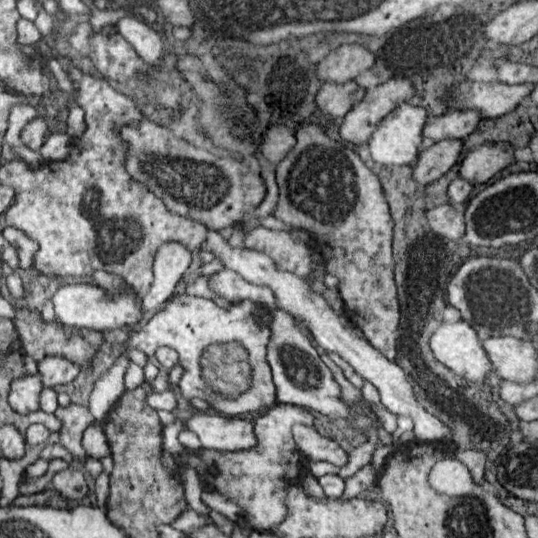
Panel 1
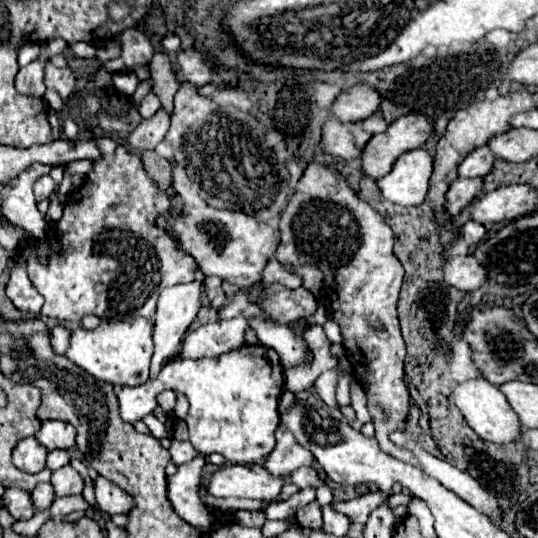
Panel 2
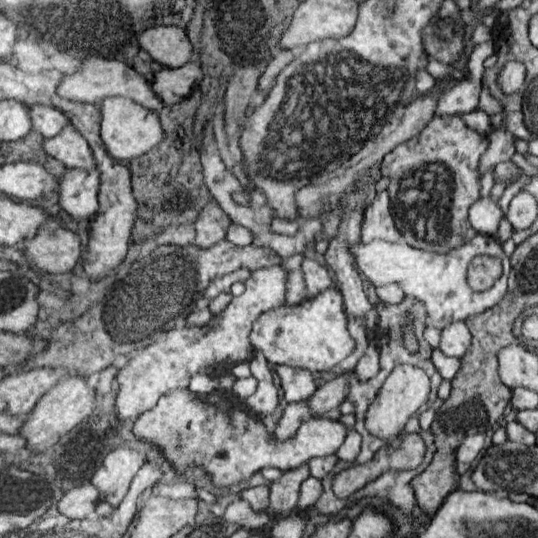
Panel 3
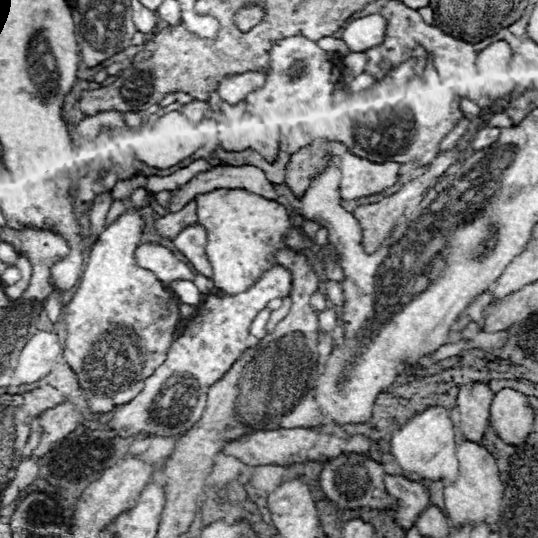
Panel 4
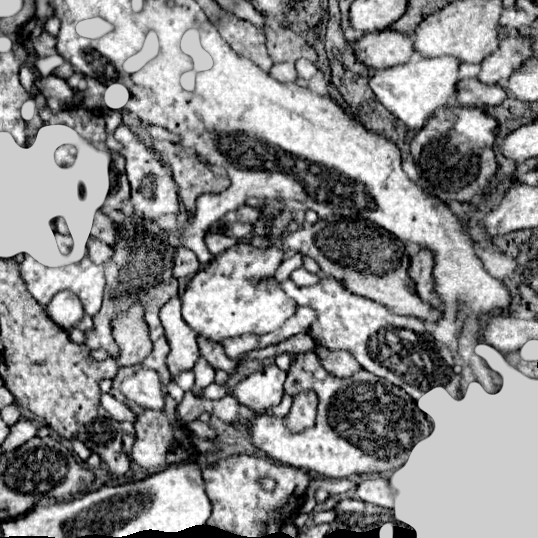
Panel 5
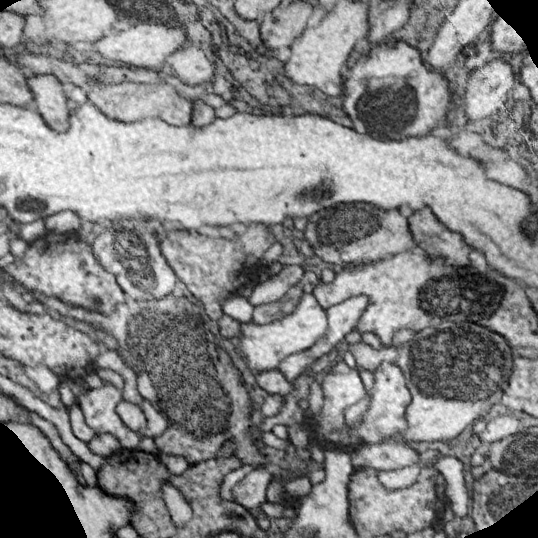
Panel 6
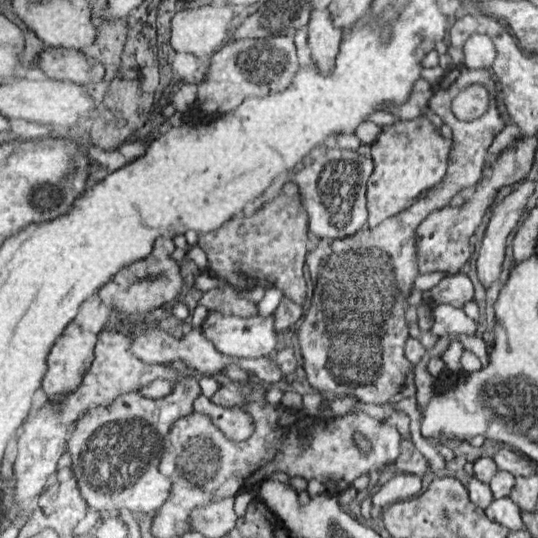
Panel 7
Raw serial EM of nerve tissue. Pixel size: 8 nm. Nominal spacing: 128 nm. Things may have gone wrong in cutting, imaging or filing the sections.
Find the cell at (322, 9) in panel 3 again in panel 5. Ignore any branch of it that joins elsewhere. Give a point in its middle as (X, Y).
(246, 41)

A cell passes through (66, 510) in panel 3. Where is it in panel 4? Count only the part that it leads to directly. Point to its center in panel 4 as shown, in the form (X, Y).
(27, 472)

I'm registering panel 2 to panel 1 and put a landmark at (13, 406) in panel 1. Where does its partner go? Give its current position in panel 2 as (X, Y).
(19, 462)

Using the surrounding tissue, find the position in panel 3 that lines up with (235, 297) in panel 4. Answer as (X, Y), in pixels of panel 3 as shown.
(243, 324)

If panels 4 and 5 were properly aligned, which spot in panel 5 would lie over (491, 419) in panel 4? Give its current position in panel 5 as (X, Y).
(370, 37)

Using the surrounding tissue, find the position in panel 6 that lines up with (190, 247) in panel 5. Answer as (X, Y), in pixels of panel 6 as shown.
(212, 315)

